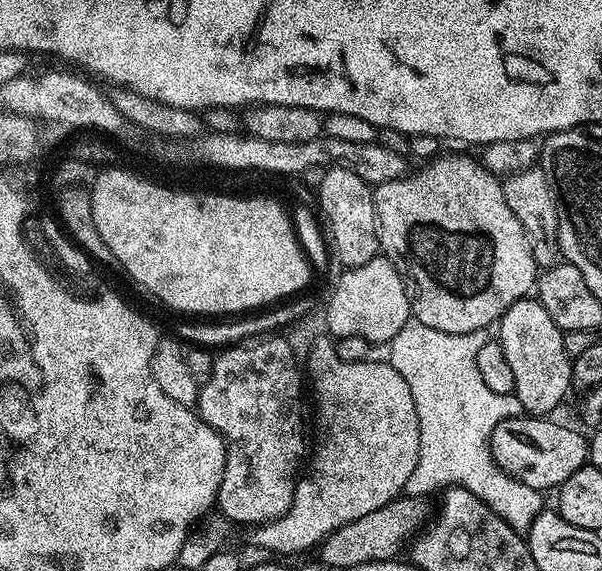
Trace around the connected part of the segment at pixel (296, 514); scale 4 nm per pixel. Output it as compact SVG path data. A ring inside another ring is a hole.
M329 338L326 339L315 341L314 348L310 351L310 375L308 371L309 382L310 379L314 382L314 399L318 402L318 427L322 430L322 440L319 441L318 448L314 451L314 460L310 463L310 475L303 474L294 484L294 496L290 508L279 519L273 519L271 523L261 524L257 529L251 530L254 531L250 535L251 541L266 551L310 551L313 547L315 550L322 540L328 537L328 533L340 529L340 525L344 525L348 521L356 521L356 517L364 517L364 513L372 513L372 509L380 509L393 499L399 498L405 492L408 477L412 477L412 469L416 469L420 449L420 425L416 417L416 405L412 401L412 389L408 389L408 381L404 381L404 377L400 377L400 373L396 373L396 369L386 361L382 361L382 363L340 361L336 357L334 343Z

